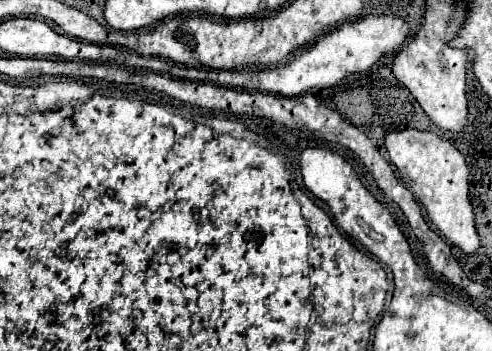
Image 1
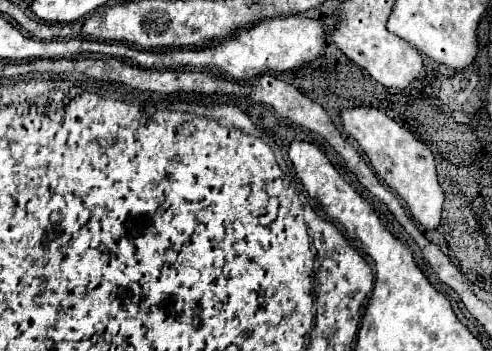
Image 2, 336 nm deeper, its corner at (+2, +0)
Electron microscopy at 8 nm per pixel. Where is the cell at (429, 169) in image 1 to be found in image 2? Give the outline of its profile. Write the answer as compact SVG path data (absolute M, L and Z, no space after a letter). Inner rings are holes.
M355 106L355 108L343 108L339 116L341 116L343 130L359 142L359 146L367 154L373 170L381 176L381 180L393 192L397 192L399 198L407 202L413 218L421 222L425 228L435 230L441 220L443 192L437 182L435 160L429 146L413 138L413 134L405 126L393 122L383 110L371 106Z

